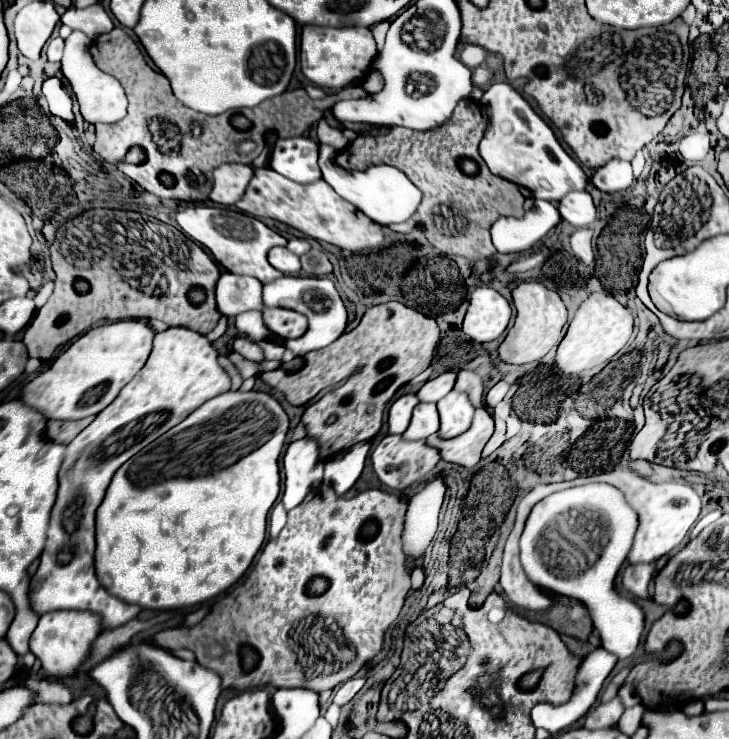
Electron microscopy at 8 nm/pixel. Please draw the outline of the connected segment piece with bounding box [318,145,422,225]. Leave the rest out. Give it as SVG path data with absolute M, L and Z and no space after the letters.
M332 145L319 146L318 165L322 171L322 177L332 185L334 191L346 201L350 201L356 209L360 209L364 215L368 215L372 221L380 225L392 225L408 221L422 199L422 193L408 177L399 169L389 165L373 165L364 171L348 171L336 163L336 149Z

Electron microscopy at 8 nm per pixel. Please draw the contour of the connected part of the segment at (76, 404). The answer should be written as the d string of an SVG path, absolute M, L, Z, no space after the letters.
M126 319L96 325L72 341L48 369L42 369L32 381L28 381L18 399L40 411L46 419L68 421L98 415L144 367L152 349L152 337L154 329L146 319Z

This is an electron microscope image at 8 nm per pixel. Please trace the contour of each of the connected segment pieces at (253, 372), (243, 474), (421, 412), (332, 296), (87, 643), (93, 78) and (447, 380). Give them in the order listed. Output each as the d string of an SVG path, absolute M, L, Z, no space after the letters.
M237 352L228 353L228 358L236 365L243 379L255 377L262 372L277 369L281 365L281 361L263 361L262 363L254 363L244 359Z
M226 391L222 395L216 395L208 399L204 405L200 405L192 415L188 415L180 425L172 427L168 433L152 441L146 449L136 453L132 459L128 459L114 475L106 497L102 505L96 511L96 553L94 553L94 565L96 565L96 575L102 587L132 605L138 605L142 609L180 609L180 607L192 607L198 603L204 603L220 593L224 593L228 587L232 587L244 571L250 567L254 555L264 543L264 533L266 533L266 515L270 507L274 505L278 493L280 493L280 475L278 475L278 455L282 451L284 439L288 433L288 415L284 413L282 405L270 397L268 393L258 393L258 391Z
M418 403L414 407L414 415L410 419L410 427L402 433L404 439L414 441L414 439L426 439L432 433L438 431L438 411L434 403Z
M282 275L282 279L276 279L274 283L266 283L262 287L262 301L264 307L282 307L282 309L294 309L302 315L306 315L308 319L308 329L302 337L298 337L296 341L290 341L288 347L292 347L292 351L296 351L296 355L306 355L308 351L314 349L322 349L326 345L330 345L332 341L336 341L344 329L346 329L346 307L334 287L334 283L328 277L290 277L290 275Z
M52 611L40 617L38 627L34 629L30 637L30 651L40 661L42 669L48 675L54 675L58 679L74 677L78 669L86 663L90 657L92 645L98 639L98 635L104 631L100 615L90 611Z
M73 31L65 40L62 73L70 81L72 91L80 103L80 113L88 123L116 123L126 115L126 93L122 85L112 77L100 71L90 55L90 39L81 31Z
M446 371L446 373L442 373L442 375L426 381L416 395L418 395L420 401L434 401L434 403L436 403L436 401L442 399L448 391L452 391L454 381L456 381L456 373L454 373L454 371Z

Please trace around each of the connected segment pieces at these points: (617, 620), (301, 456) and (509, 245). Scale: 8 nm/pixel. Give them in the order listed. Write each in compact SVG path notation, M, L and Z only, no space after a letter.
M590 483L582 487L564 489L542 499L542 503L538 503L532 509L524 533L520 537L520 561L526 577L538 587L582 601L590 609L594 629L600 633L602 639L602 647L612 655L616 655L618 659L626 659L636 651L644 629L642 609L634 601L614 591L614 577L630 553L636 529L638 529L638 515L626 503L624 495L608 483Z
M304 437L300 441L294 441L288 445L284 453L284 495L282 503L286 511L294 509L302 499L310 493L310 489L319 486L322 483L324 468L314 468L318 463L318 443L310 437Z
M536 201L524 217L498 217L492 225L492 243L498 253L518 253L530 249L560 221L558 209L550 201Z

